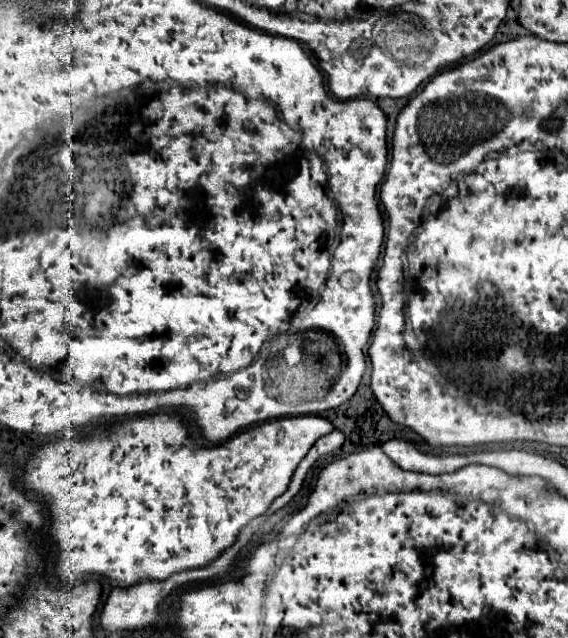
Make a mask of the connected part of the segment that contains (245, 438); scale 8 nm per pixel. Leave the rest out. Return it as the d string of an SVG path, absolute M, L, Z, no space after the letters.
M147 414L147 416L135 416L135 418L127 418L121 420L113 426L107 426L105 430L95 430L89 438L85 440L75 440L75 438L59 438L55 442L47 442L41 448L37 448L33 452L33 456L29 458L29 462L25 464L23 481L26 491L35 493L39 498L44 499L49 506L50 517L52 520L51 532L49 536L55 542L58 553L55 555L55 572L53 570L45 571L45 580L48 586L53 586L53 581L59 584L75 586L83 576L103 576L109 578L111 588L129 588L135 586L143 580L167 580L169 576L177 574L177 572L185 572L185 570L193 570L193 568L203 568L209 566L213 560L217 560L217 556L221 556L221 552L225 552L227 548L233 546L233 542L237 540L239 530L253 518L265 514L269 510L269 506L273 504L273 500L277 496L281 496L289 482L291 476L295 472L295 468L299 466L299 462L305 458L305 454L309 452L309 448L325 434L333 432L333 424L327 418L321 416L285 416L285 418L277 418L277 420L267 420L261 422L249 430L245 430L243 434L235 434L233 438L215 444L215 446L203 446L197 444L195 440L191 440L189 430L185 428L183 420L179 414Z

